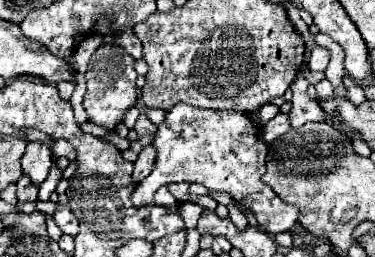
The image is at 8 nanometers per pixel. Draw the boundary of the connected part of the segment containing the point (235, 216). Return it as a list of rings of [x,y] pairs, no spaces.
[[[228,207],[228,211],[230,211],[230,221],[238,227],[238,231],[244,231],[250,223],[248,223],[248,219],[246,219],[246,215],[244,213],[240,213],[236,207]]]

